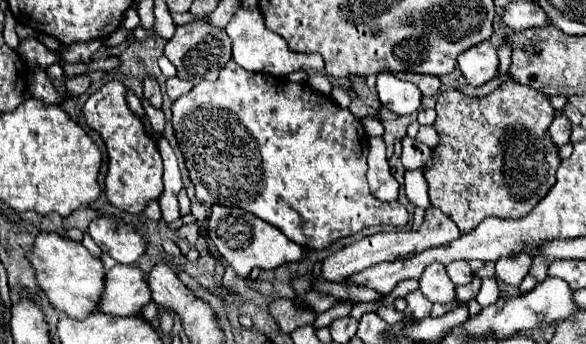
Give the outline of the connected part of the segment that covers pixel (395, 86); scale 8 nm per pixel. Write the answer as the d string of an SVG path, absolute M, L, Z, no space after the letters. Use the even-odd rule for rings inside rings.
M391 71L377 75L377 95L381 105L395 115L411 115L421 105L421 91L413 83L397 79Z

